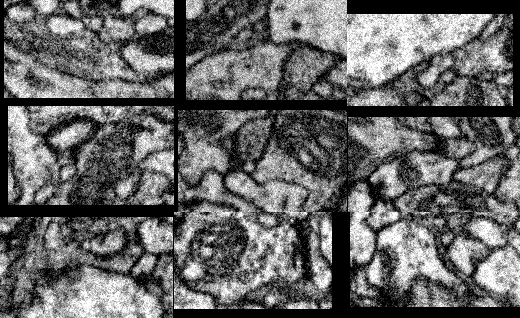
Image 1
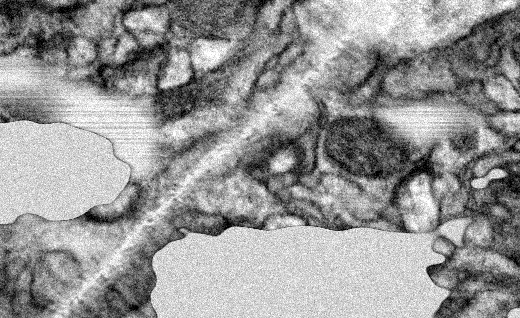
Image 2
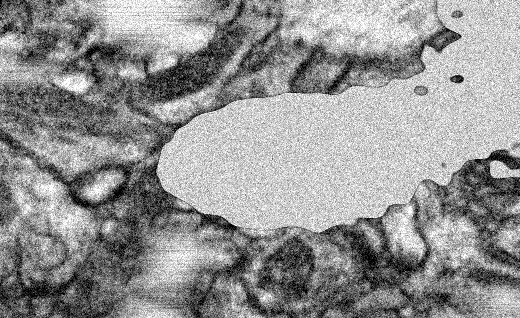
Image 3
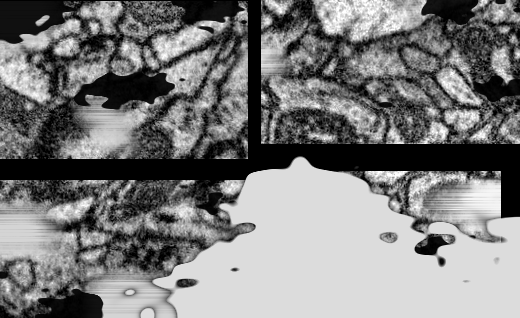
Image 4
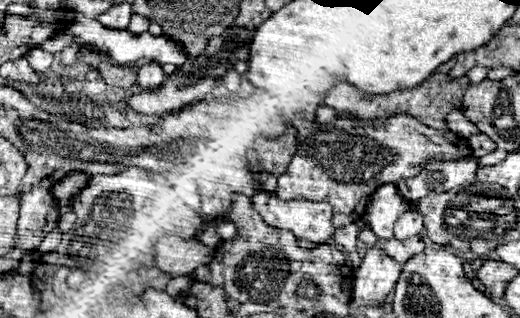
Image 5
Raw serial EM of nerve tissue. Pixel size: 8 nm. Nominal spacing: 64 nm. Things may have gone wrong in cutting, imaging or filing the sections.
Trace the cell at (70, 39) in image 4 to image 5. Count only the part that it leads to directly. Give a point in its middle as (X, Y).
(118, 17)

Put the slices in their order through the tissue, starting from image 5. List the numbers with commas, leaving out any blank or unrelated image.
5, 1, 3, 2, 4

